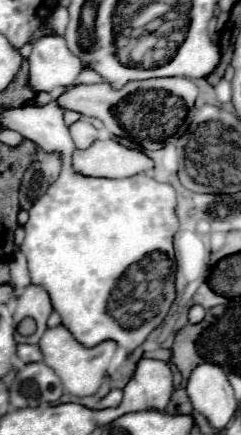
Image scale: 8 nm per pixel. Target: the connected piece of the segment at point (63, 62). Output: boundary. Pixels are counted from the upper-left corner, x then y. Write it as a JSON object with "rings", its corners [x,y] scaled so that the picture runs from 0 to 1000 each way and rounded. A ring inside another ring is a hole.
{"rings":[[[241,78],[166,83],[116,129],[124,198],[149,211],[216,211],[290,198],[340,166],[340,143],[274,110]]]}

